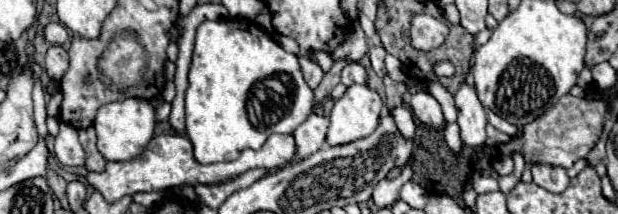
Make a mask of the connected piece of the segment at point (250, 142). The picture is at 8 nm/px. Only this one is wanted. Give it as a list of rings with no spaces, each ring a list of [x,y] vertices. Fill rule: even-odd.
[[[233,18],[199,24],[189,70],[189,88],[185,92],[185,134],[193,142],[193,156],[197,162],[227,162],[237,158],[245,148],[261,148],[271,134],[293,134],[295,128],[307,120],[311,108],[313,90],[303,80],[297,56],[285,52],[265,30]]]

